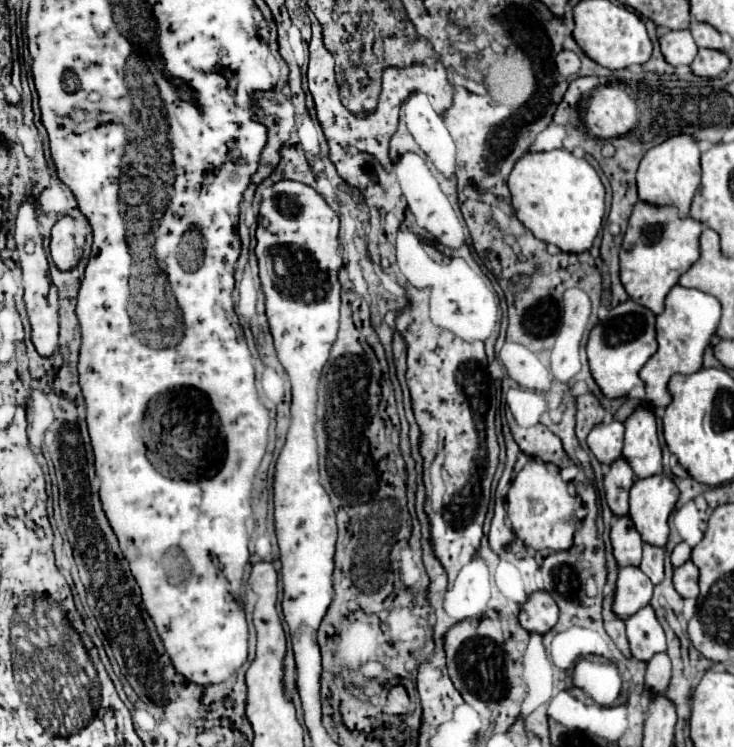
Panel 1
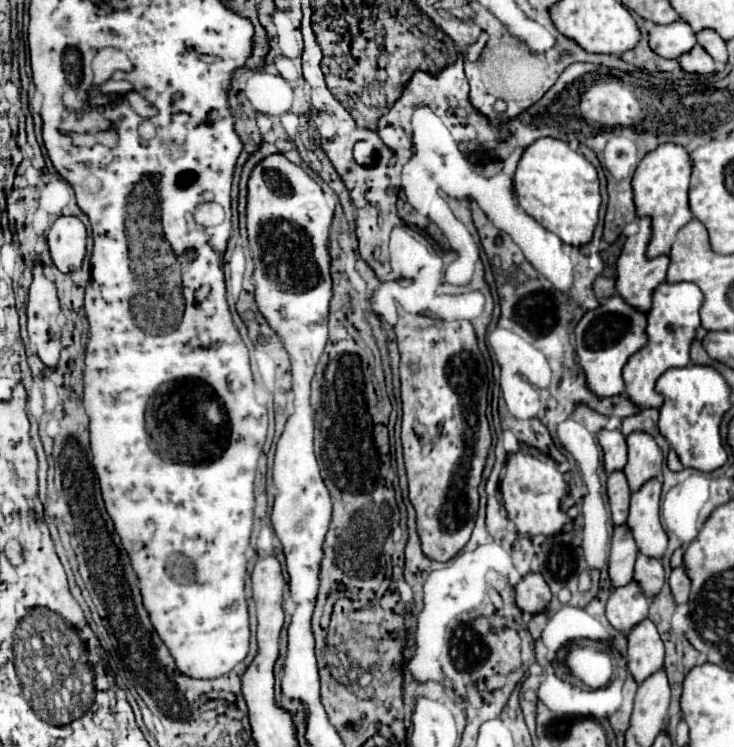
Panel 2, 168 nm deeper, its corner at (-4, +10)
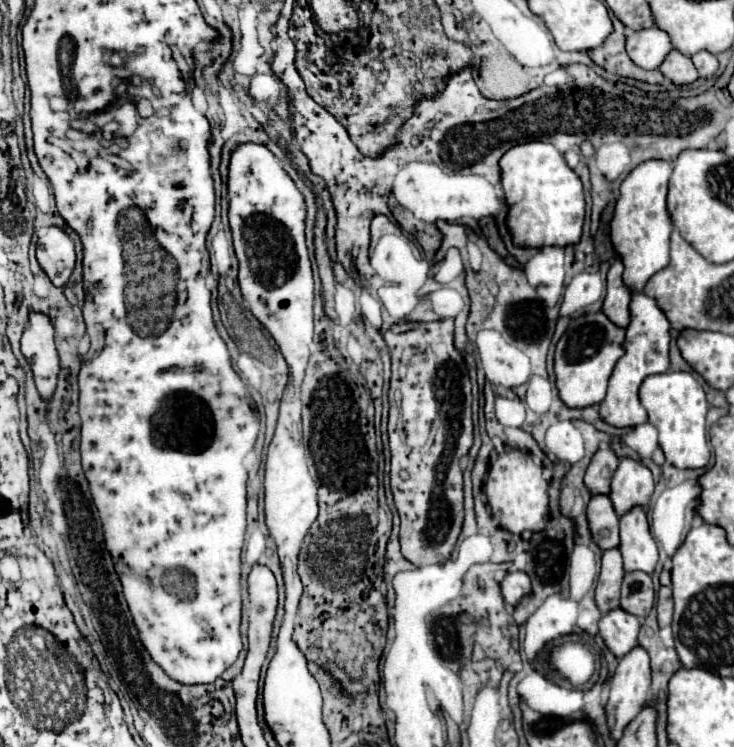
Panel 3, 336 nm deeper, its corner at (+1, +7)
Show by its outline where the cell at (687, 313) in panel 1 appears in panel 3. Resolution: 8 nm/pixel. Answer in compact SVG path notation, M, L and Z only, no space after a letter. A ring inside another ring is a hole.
M634 294L630 300L630 324L626 328L626 338L622 342L622 348L624 348L624 354L614 366L614 372L610 376L608 394L598 406L600 418L606 424L616 428L638 426L646 422L648 414L638 400L638 388L646 376L670 370L670 360L668 360L670 322L666 320L664 312L656 306L656 302L648 298L646 294Z

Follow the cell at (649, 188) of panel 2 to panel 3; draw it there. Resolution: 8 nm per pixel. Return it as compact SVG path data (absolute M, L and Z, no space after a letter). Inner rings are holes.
M646 160L634 168L620 186L620 198L614 208L610 222L610 240L624 264L624 284L632 294L642 292L648 280L668 266L668 242L672 234L672 222L666 210L668 180L672 174L672 164L664 160Z

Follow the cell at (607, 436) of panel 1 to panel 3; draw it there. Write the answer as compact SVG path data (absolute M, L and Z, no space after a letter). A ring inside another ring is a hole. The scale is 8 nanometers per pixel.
M602 448L594 454L594 458L586 470L586 476L584 476L584 484L592 496L610 492L610 480L612 480L612 474L616 472L618 464L620 464L620 460L610 448Z

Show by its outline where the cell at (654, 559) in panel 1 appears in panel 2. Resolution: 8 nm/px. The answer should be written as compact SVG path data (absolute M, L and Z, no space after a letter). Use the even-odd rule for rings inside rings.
M639 553L637 563L635 563L635 577L633 579L637 579L639 585L643 585L643 591L647 593L647 597L653 597L655 593L659 593L659 589L665 581L661 561L655 559L655 557Z

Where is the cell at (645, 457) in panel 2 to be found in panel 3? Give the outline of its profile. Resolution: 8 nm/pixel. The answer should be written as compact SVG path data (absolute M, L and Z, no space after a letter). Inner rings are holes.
M622 458L618 470L612 476L610 486L610 500L616 514L624 516L634 506L644 506L646 510L652 492L654 492L652 472L638 460Z

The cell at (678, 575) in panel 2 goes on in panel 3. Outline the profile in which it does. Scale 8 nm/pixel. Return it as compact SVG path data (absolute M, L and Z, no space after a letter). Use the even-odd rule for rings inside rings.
M662 586L660 592L658 592L658 606L656 606L656 610L658 610L658 626L660 628L664 628L664 626L668 626L672 622L672 608L674 608L672 592L670 592L670 588Z

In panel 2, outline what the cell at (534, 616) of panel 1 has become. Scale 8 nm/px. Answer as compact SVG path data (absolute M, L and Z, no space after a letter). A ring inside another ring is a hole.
M539 573L525 575L515 585L515 591L517 591L517 607L521 611L531 613L531 615L547 613L547 607L551 601L551 589Z

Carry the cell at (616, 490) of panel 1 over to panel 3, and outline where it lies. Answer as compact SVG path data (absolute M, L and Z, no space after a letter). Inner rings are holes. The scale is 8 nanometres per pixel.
M594 496L586 510L588 528L592 532L592 540L600 550L610 550L618 546L618 516L612 508L608 496Z

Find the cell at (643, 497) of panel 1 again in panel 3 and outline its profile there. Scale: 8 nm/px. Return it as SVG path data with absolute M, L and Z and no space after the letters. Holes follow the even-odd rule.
M642 508L630 510L620 518L620 546L624 572L642 570L652 574L658 562L658 548L648 528L648 518Z

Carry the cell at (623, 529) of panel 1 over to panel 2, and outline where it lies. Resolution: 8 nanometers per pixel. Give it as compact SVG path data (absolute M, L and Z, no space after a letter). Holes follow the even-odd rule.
M627 525L615 527L613 541L611 541L611 557L609 557L609 575L611 575L613 587L627 585L627 581L633 579L633 567L635 567L637 555L639 555L639 549L629 527Z

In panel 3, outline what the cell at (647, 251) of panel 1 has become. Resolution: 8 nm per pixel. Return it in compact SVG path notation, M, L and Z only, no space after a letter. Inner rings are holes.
M616 258L608 270L608 290L606 290L606 298L602 304L602 312L608 316L608 320L620 328L626 328L630 322L630 298L632 292L626 288L626 284L622 282L622 262L620 258Z

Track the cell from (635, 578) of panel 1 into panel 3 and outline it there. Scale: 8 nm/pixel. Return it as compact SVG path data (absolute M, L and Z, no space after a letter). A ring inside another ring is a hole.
M620 608L600 618L600 636L618 660L636 646L638 630L640 620L636 616L630 616L628 612L622 612Z

